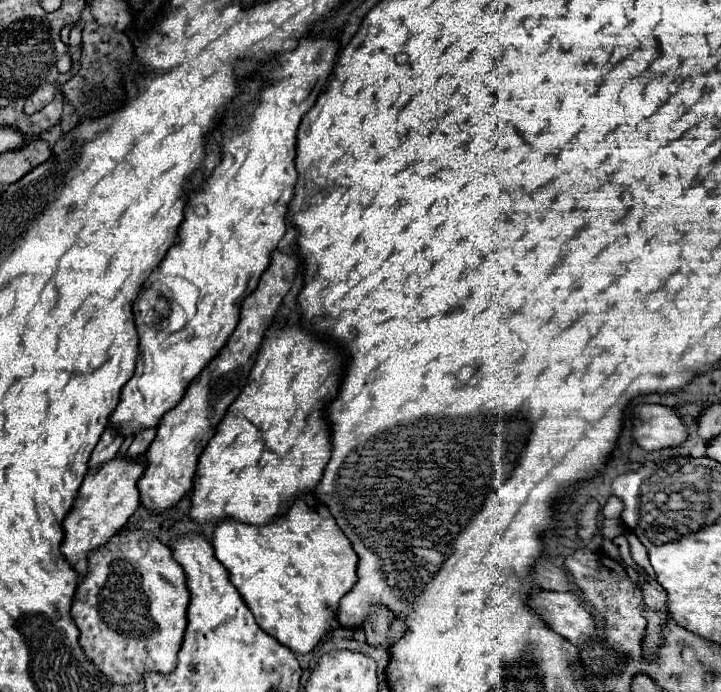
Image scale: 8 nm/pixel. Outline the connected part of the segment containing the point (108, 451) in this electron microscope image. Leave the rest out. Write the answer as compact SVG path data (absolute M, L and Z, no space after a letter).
M105 429L105 433L101 435L97 447L95 447L93 453L91 453L89 469L95 469L95 467L99 467L99 465L103 465L103 463L107 463L107 461L111 461L111 459L115 459L121 443L123 443L123 437L121 437L117 431Z

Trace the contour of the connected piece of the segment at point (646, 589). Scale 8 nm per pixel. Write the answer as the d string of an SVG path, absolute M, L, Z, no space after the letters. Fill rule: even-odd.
M639 581L637 583L643 591L643 603L655 611L663 611L663 613L669 613L667 611L667 599L665 599L665 591L663 587L657 583L657 581Z

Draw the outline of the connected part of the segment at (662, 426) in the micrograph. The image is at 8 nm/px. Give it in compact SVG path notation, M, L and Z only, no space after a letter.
M637 405L637 425L633 427L633 439L647 451L679 447L687 439L685 421L679 413L665 405Z

